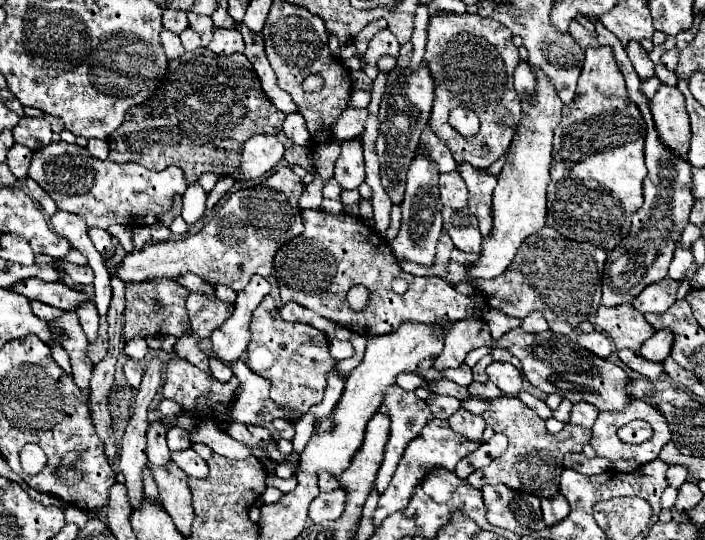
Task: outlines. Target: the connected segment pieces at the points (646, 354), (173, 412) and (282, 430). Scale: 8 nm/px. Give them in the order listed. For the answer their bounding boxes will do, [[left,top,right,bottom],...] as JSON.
[[639,330,673,362],[159,398,183,416],[271,420,295,440]]

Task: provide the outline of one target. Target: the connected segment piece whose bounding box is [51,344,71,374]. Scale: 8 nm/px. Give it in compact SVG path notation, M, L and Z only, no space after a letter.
M51 344L51 354L53 354L53 358L57 360L57 364L67 372L67 374L71 374L71 362L69 362L69 354L61 348L61 344Z

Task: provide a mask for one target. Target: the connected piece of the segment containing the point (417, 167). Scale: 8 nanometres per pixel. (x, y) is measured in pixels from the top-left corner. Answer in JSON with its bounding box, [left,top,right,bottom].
[389,154,443,266]

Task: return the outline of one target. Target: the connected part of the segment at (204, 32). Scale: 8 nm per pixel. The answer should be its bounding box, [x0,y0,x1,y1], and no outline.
[187,12,213,46]

